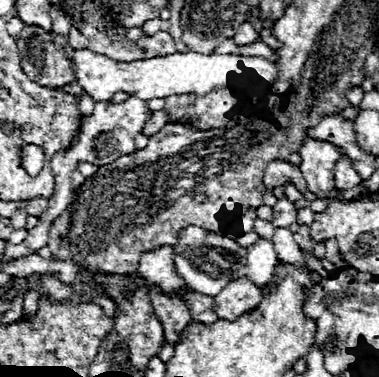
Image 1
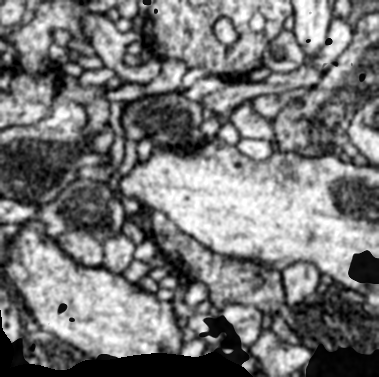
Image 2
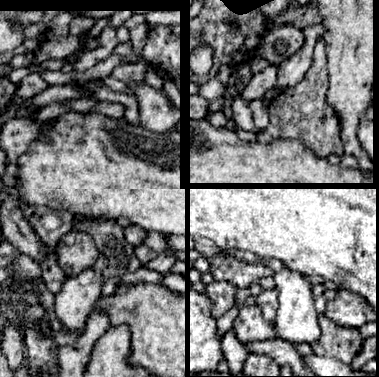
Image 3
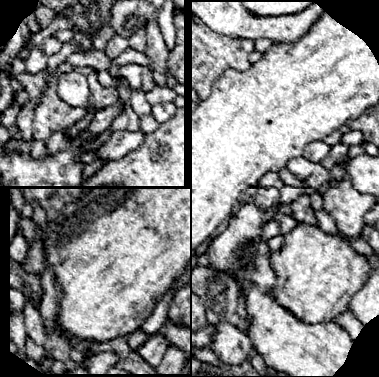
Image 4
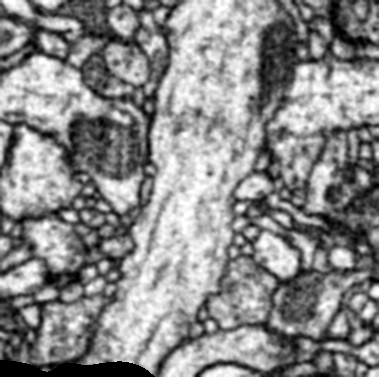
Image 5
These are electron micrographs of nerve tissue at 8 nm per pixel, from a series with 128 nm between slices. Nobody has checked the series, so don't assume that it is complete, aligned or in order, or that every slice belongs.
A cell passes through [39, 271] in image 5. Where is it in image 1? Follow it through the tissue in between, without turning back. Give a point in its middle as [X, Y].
[182, 72]

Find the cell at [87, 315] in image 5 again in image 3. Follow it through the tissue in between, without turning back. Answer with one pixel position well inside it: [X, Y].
[351, 309]

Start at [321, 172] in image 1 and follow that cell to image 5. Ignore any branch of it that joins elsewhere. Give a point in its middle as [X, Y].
[49, 239]

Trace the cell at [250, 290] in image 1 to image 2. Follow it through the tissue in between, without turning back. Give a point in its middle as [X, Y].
[88, 252]

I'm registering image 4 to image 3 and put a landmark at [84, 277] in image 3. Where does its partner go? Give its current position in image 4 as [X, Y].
[208, 320]

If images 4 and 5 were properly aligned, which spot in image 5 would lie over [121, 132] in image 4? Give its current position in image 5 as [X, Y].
[270, 181]

